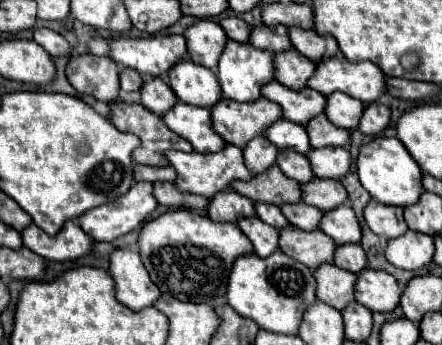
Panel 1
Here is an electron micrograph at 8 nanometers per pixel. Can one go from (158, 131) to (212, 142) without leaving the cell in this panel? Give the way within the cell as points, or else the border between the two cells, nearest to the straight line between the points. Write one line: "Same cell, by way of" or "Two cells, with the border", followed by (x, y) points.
Two cells, with the border (162, 117), (166, 126), (172, 132), (178, 134), (178, 136), (190, 142), (194, 147), (194, 151)

